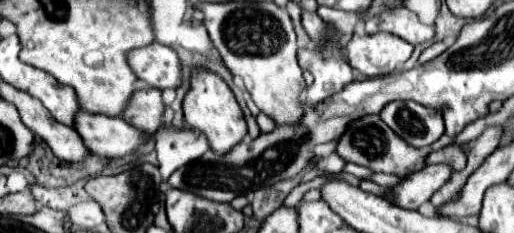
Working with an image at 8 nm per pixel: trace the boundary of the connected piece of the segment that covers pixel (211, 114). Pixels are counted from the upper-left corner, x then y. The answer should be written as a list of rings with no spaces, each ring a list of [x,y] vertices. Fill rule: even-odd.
[[[206,70],[192,72],[190,90],[184,98],[184,120],[190,124],[190,128],[200,130],[208,138],[210,148],[216,154],[228,154],[228,150],[238,146],[244,140],[244,136],[248,134],[244,114],[232,94],[232,90],[220,76],[206,72]]]

